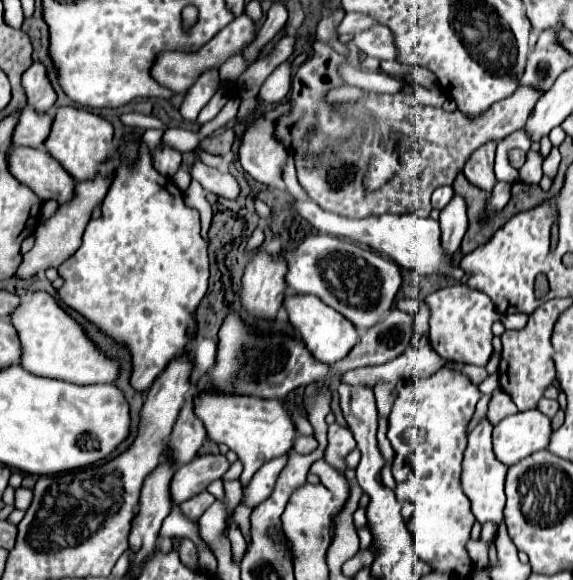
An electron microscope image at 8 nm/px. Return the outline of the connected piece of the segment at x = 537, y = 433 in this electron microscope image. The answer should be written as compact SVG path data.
M536 409L508 415L492 431L494 455L504 465L518 463L524 457L546 449L550 433L550 419Z

